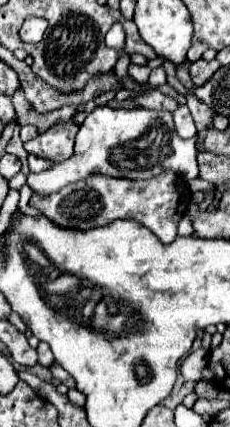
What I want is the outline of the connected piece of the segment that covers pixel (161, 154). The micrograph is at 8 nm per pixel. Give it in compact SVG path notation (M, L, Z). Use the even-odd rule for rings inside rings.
M95 108L75 138L75 156L71 160L59 162L53 168L29 174L27 184L33 192L53 194L63 186L83 180L91 174L107 174L115 178L129 180L149 180L163 170L173 170L181 178L197 178L197 160L195 160L195 140L181 140L173 128L173 114L169 110L149 110L149 108Z

